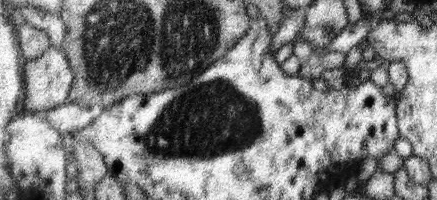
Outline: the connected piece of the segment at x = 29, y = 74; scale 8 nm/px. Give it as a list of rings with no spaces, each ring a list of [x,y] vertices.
[[[53,45],[40,58],[29,60],[24,67],[25,92],[21,101],[21,111],[48,112],[68,102],[74,85],[74,68],[71,67],[67,54]]]

